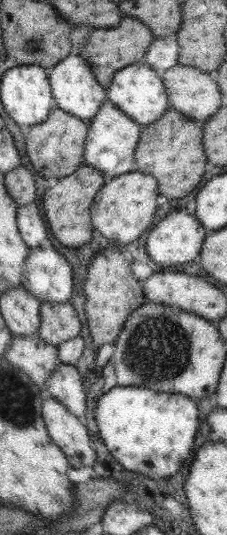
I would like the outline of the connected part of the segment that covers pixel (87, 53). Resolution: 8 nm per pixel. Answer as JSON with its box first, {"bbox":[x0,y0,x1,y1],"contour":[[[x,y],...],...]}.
{"bbox":[76,16,153,89],"contour":[[[123,16],[119,25],[114,28],[92,29],[88,33],[88,41],[82,45],[82,49],[78,49],[76,54],[88,64],[98,84],[106,89],[110,85],[114,71],[143,61],[143,55],[153,40],[149,29],[141,21],[130,16]]]}

